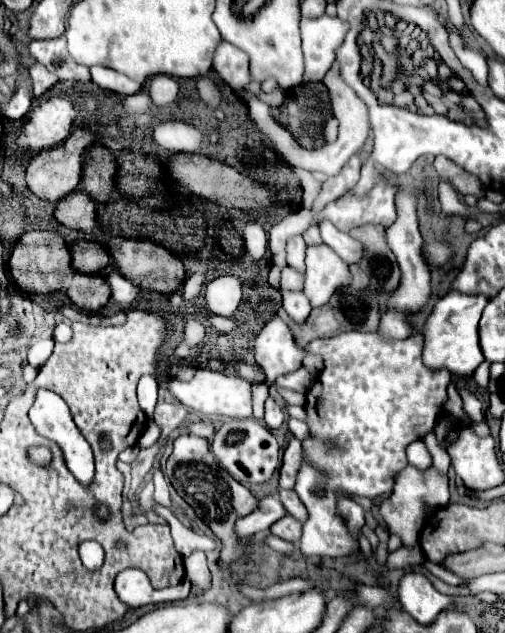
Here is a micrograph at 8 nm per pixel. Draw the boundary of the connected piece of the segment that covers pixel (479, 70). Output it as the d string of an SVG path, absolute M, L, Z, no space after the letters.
M435 11L435 15L437 15L437 21L447 29L447 33L449 33L449 45L451 45L453 53L457 55L457 59L463 63L463 67L467 67L473 73L473 77L481 85L487 85L487 61L485 61L485 57L477 49L467 47L465 41L463 41L463 37L459 35L459 31L439 11Z

